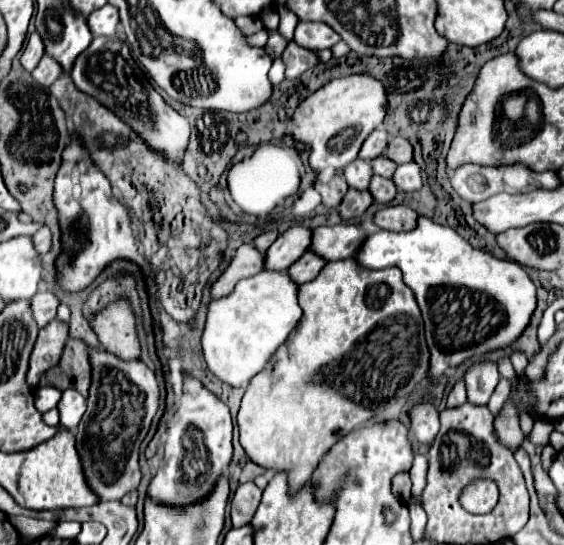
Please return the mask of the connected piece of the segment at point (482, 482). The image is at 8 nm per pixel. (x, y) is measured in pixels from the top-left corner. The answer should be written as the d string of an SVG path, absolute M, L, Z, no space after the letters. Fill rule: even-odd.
M474 479L462 489L458 501L468 513L490 513L498 501L498 487L492 479Z

